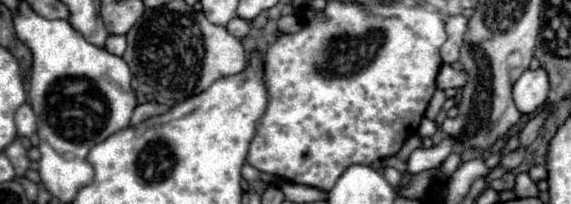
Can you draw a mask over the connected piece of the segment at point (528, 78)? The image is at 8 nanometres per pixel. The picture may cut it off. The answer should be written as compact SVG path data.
M545 68L525 70L513 84L513 100L521 114L531 114L541 108L549 94L549 74Z

